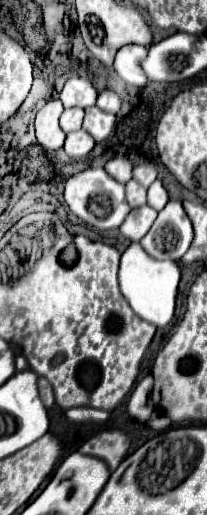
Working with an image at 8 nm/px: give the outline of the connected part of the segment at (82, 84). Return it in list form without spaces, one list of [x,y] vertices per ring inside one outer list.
[[[80,76],[70,78],[64,86],[64,90],[60,92],[60,100],[64,104],[64,110],[70,110],[72,106],[78,106],[80,110],[85,112],[85,109],[82,108],[94,106],[96,96],[98,96],[98,92],[92,86],[92,82],[88,78],[80,78]]]

